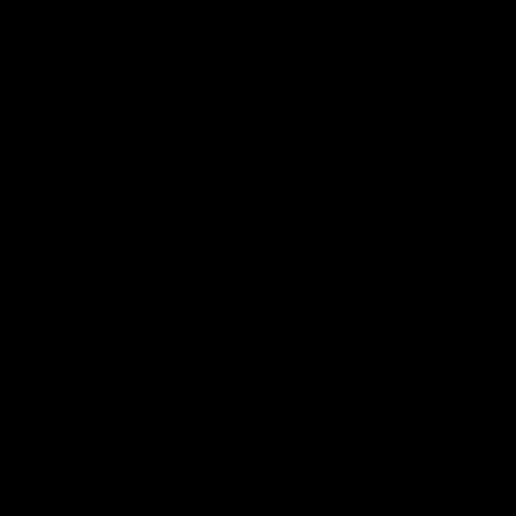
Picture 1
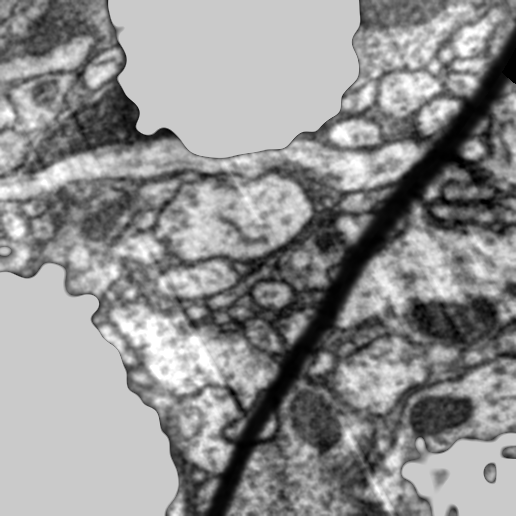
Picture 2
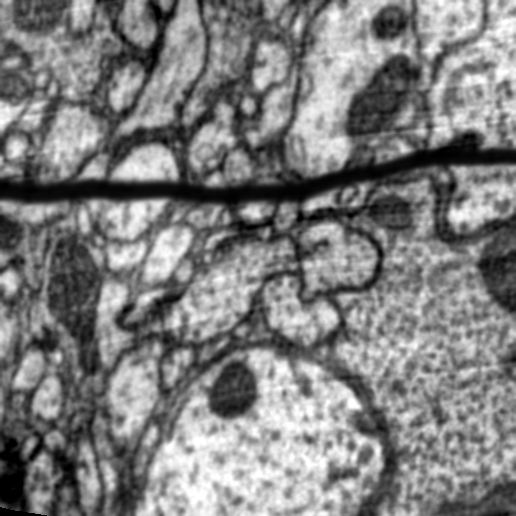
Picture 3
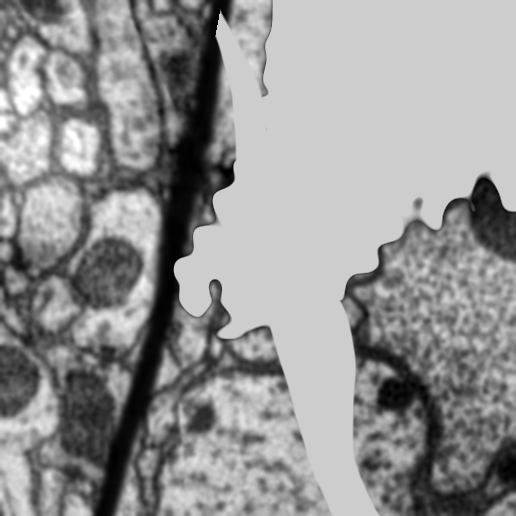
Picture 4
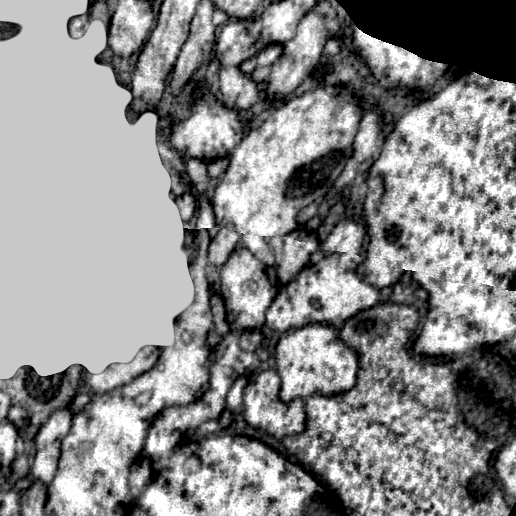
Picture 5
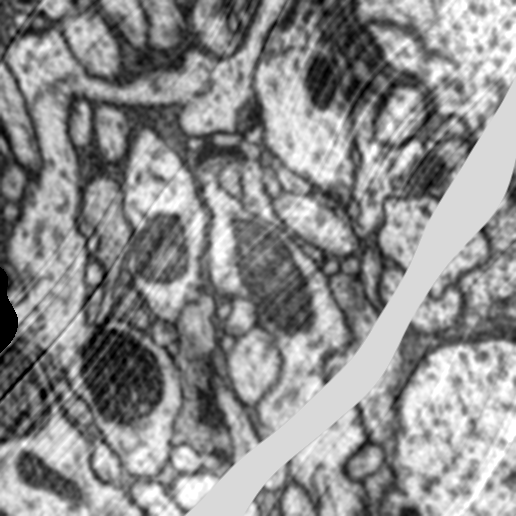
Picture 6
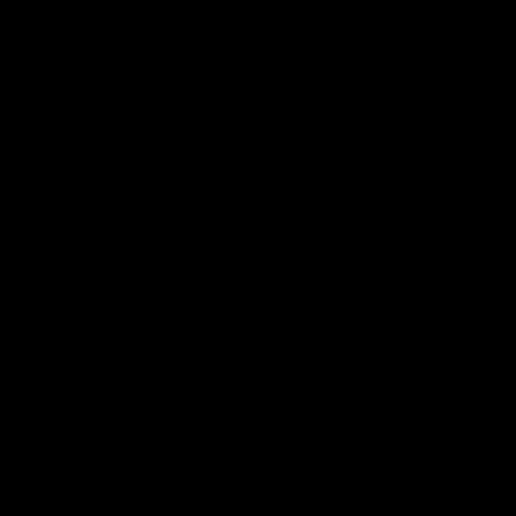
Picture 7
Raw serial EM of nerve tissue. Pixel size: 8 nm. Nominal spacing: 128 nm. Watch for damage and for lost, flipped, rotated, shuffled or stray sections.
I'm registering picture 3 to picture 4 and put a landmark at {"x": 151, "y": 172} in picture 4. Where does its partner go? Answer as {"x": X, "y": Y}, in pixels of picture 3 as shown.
{"x": 171, "y": 114}

